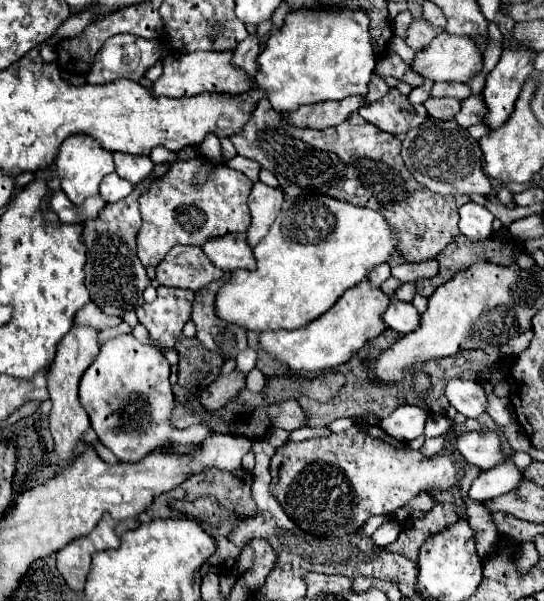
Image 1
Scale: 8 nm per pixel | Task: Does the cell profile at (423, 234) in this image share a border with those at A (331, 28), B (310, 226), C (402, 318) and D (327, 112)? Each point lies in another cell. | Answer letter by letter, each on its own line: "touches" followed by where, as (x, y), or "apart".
A: touches (273, 107)
B: touches (356, 205)
C: apart
D: touches (316, 128)

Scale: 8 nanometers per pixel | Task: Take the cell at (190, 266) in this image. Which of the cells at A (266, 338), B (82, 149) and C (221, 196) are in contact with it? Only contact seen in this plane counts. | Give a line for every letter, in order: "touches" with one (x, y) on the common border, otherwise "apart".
A: apart
B: apart
C: touches (173, 247)

